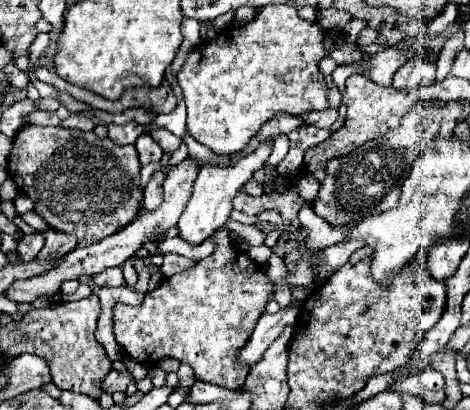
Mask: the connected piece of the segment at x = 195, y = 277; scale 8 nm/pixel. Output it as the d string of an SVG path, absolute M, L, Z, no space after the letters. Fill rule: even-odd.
M226 226L218 228L210 240L214 240L216 248L208 258L164 278L156 290L146 292L140 306L114 306L114 338L128 356L146 368L172 356L178 362L190 364L198 380L238 390L248 368L234 368L234 356L238 356L238 348L246 346L254 324L264 314L266 302L276 292L276 284L260 264L232 248Z

